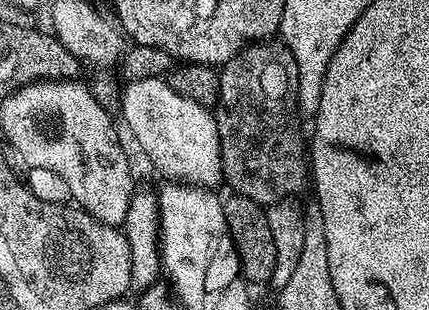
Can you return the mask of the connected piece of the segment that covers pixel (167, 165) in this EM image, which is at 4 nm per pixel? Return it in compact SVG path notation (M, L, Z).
M156 76L131 80L125 87L120 92L122 116L147 158L166 178L213 189L214 183L223 179L223 174L218 122L211 109L201 108L184 98L184 94L176 94L165 79Z

